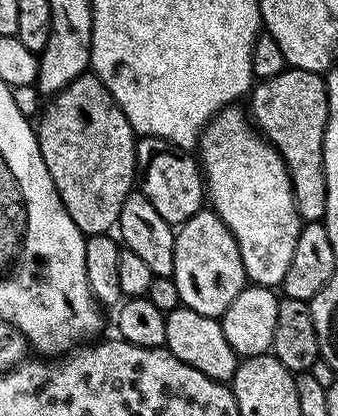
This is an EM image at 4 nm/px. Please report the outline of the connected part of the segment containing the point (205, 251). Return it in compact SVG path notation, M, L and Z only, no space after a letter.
M203 207L176 230L172 279L175 287L179 287L179 299L184 308L218 319L247 288L243 259L239 255L235 235L231 235L227 223L223 223L212 208Z

